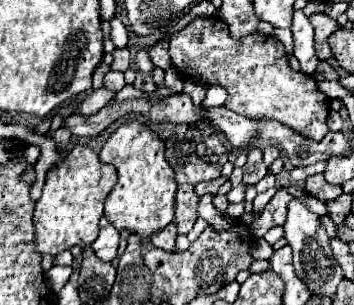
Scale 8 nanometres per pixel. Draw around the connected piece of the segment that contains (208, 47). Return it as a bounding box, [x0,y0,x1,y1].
[169,18,329,142]

